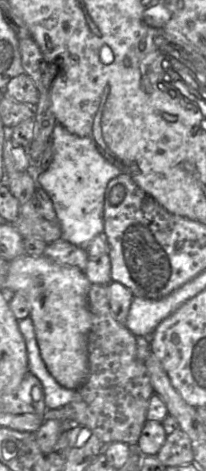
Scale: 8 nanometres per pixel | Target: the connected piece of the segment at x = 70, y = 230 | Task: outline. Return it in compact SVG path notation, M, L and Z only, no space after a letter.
M56 123L53 129L51 144L53 160L47 170L35 172L36 182L48 193L53 202L62 231L61 239L86 250L93 238L103 232L106 188L109 181L118 177L122 171L106 160L92 138L72 134L59 123Z

